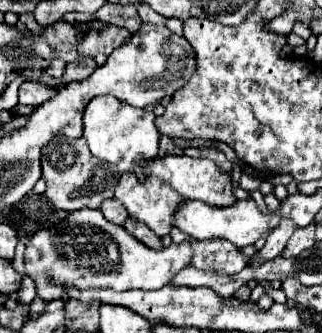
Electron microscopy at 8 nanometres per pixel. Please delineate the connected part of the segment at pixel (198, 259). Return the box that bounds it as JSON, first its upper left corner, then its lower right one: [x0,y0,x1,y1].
[191,239,247,275]

